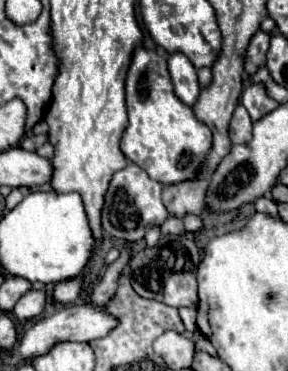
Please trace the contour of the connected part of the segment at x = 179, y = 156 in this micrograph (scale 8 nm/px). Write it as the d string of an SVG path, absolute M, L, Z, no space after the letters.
M139 46L133 52L127 72L127 112L129 124L121 136L121 150L131 162L145 168L145 172L161 184L175 184L197 174L209 150L211 132L195 118L193 110L175 96L167 60L155 50Z

